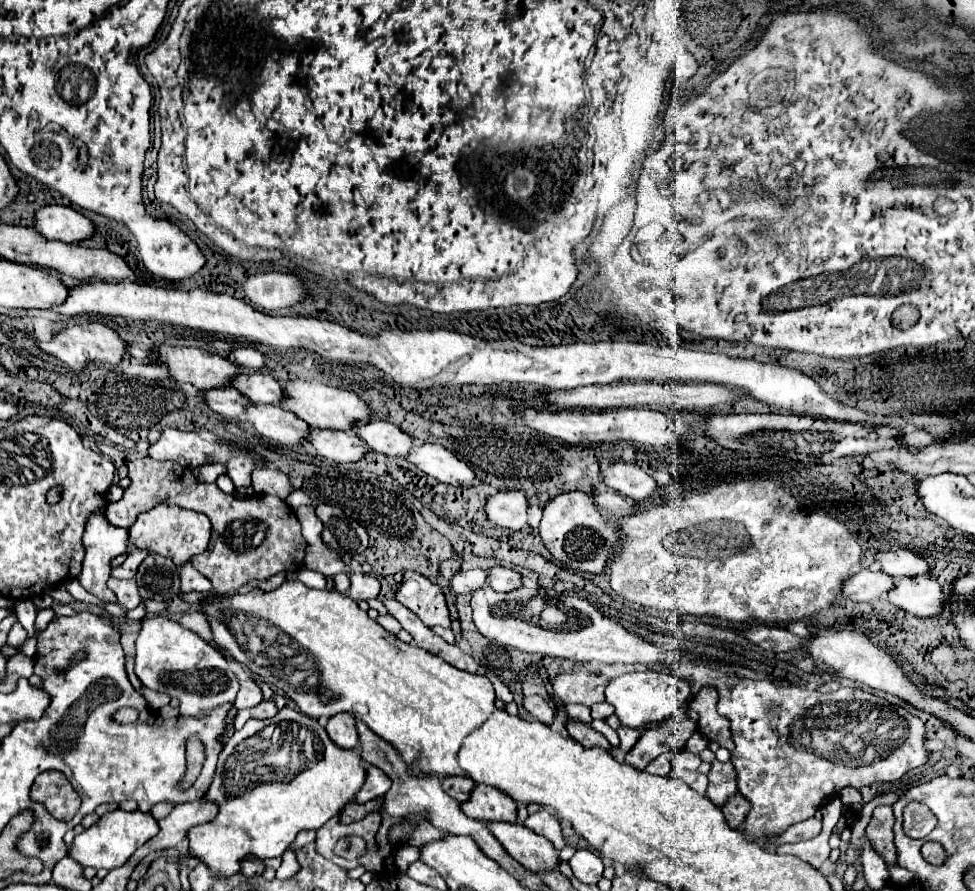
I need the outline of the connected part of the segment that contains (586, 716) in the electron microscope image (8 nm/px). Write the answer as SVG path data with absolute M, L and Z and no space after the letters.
M568 704L566 712L568 712L568 718L572 718L574 722L586 722L586 724L592 722L590 708L584 704Z

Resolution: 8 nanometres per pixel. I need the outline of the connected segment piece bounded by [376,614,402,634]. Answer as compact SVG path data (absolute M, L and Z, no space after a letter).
M386 614L386 616L378 616L378 620L376 620L380 626L384 626L388 632L392 632L392 634L398 634L400 630L402 630L402 626L398 624L398 620L394 618L394 616L390 616L390 614Z

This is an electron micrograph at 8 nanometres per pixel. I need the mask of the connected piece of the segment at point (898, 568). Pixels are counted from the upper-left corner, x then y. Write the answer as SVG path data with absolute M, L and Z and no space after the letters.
M896 550L896 552L878 552L876 560L880 562L882 570L892 578L904 576L928 576L930 566L920 556L912 554L910 550Z

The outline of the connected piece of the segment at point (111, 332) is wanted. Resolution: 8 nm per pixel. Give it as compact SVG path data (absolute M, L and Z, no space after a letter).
M88 322L88 324L78 324L72 328L64 328L60 332L54 334L54 338L50 342L40 342L40 348L56 358L60 358L62 362L66 362L72 370L84 370L86 362L98 362L98 364L106 364L106 366L118 366L126 352L126 342L118 336L118 332L114 328L110 328L108 324L102 322Z

